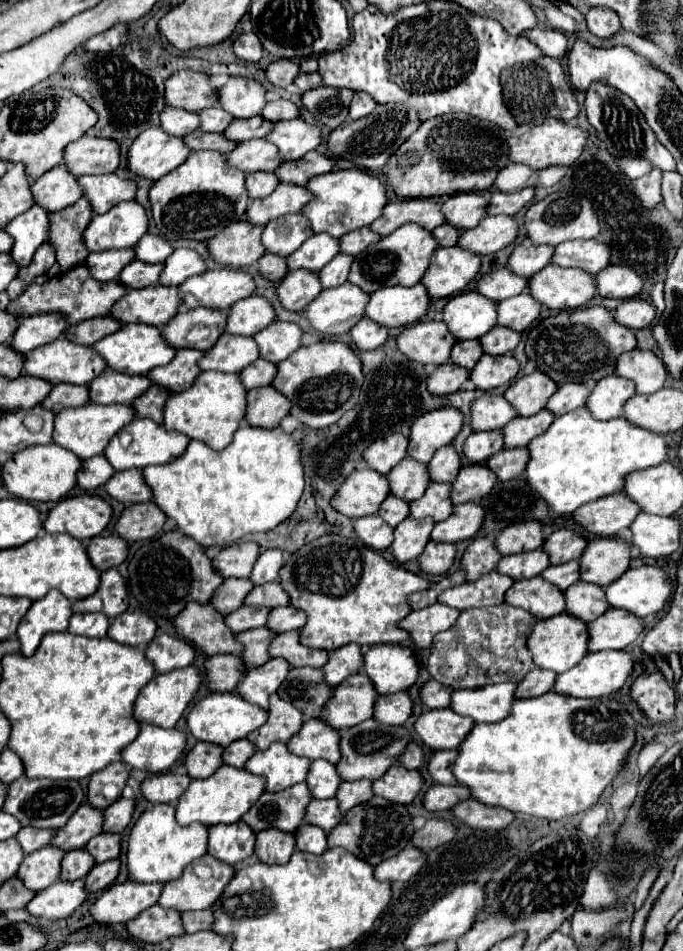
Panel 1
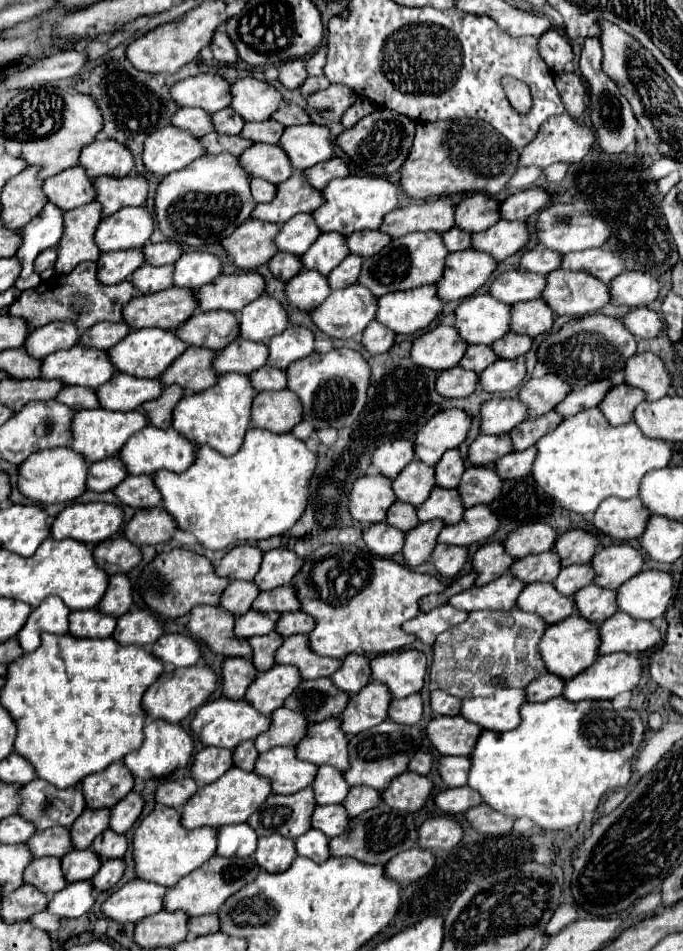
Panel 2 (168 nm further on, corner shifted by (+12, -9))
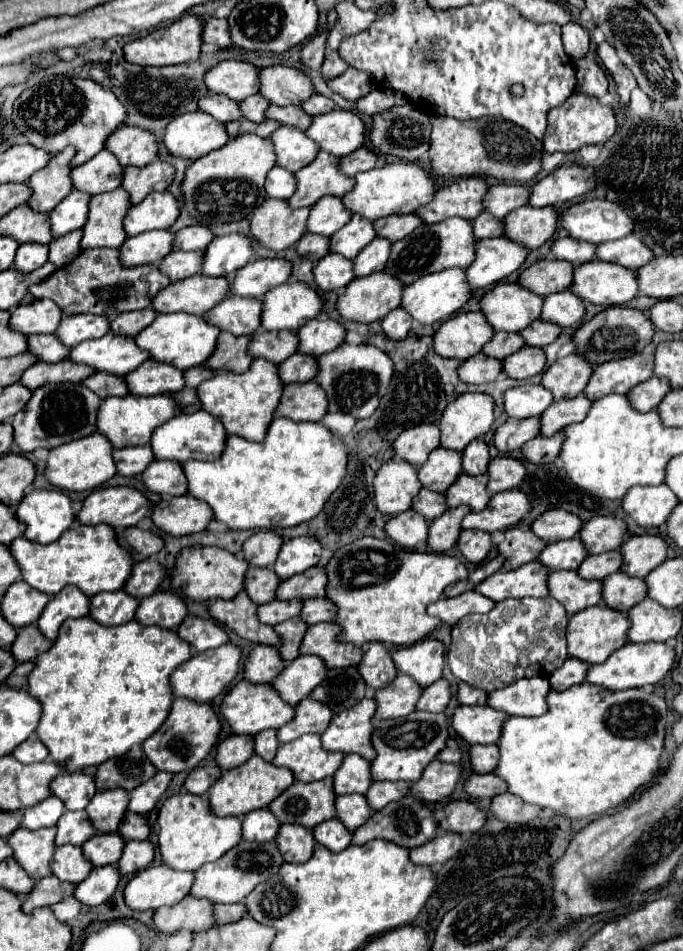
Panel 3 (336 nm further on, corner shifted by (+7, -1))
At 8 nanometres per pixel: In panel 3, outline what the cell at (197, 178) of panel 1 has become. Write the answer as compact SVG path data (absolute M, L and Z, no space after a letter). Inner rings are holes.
M242 134L232 138L220 150L214 150L198 160L194 160L184 176L182 192L188 212L200 220L200 224L220 226L224 222L234 222L248 218L254 208L258 208L264 198L266 174L276 166L276 154L270 138L260 138L258 134Z

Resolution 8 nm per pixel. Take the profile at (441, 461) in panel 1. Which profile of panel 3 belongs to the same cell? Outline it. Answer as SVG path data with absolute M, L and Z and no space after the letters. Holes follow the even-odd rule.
M478 438L478 440L470 442L464 450L464 472L472 474L472 476L486 474L490 460L492 460L492 456L490 456L488 444L482 438Z

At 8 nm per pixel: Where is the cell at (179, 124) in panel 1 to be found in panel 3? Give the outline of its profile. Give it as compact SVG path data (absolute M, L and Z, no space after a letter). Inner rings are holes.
M210 94L200 100L200 110L206 114L212 114L220 122L230 122L230 120L240 120L242 112L236 100L224 96L224 94Z

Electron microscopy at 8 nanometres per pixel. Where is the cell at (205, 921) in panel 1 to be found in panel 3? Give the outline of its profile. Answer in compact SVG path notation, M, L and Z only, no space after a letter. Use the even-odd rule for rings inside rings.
M216 904L216 922L218 924L228 924L228 922L236 922L246 914L246 906L240 904Z

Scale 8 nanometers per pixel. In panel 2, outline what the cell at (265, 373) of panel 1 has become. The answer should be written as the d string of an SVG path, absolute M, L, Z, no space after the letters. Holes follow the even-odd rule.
M263 366L255 372L249 374L251 386L255 392L265 392L265 390L283 390L285 388L285 374L283 370L275 370L273 366Z

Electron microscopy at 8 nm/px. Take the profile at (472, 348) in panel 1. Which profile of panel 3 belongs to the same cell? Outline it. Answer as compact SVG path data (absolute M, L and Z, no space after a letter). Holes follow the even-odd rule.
M498 332L488 346L484 346L484 354L492 354L492 358L506 358L514 352L518 352L524 346L524 338L520 338L520 334L508 334L508 332Z

